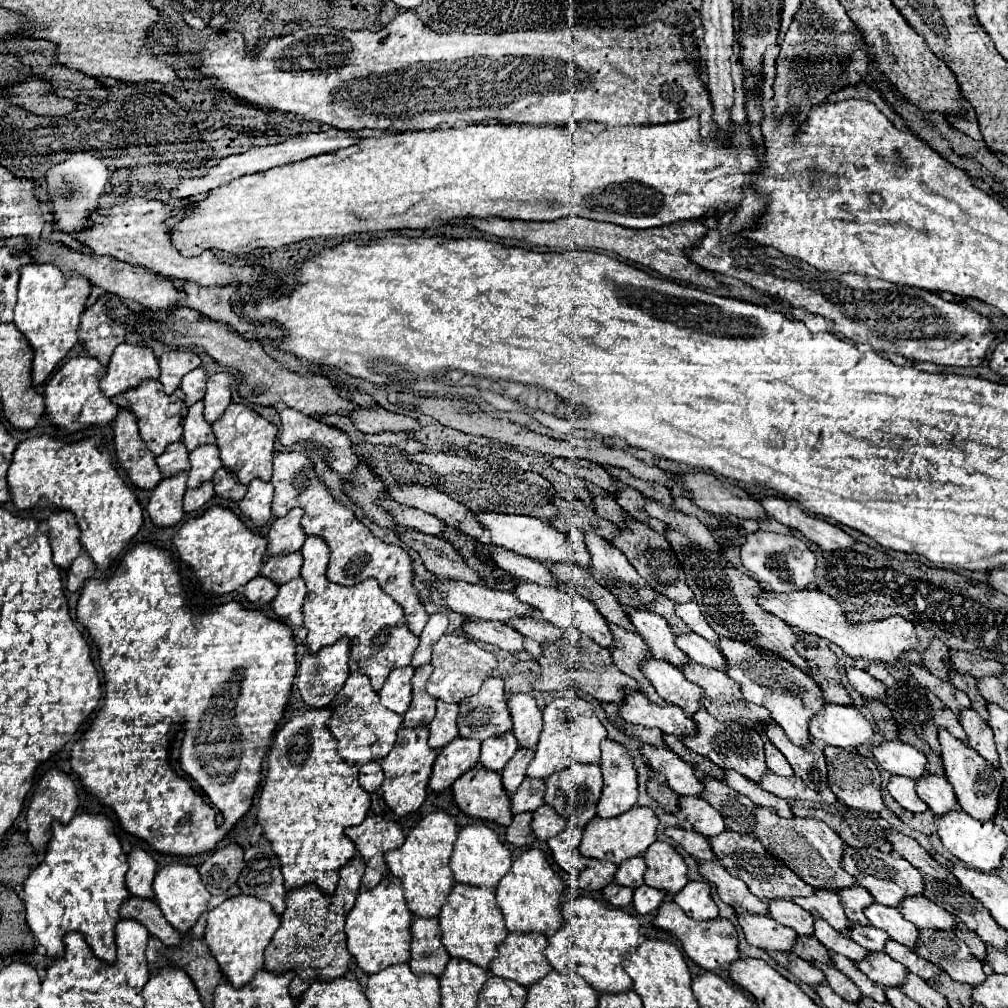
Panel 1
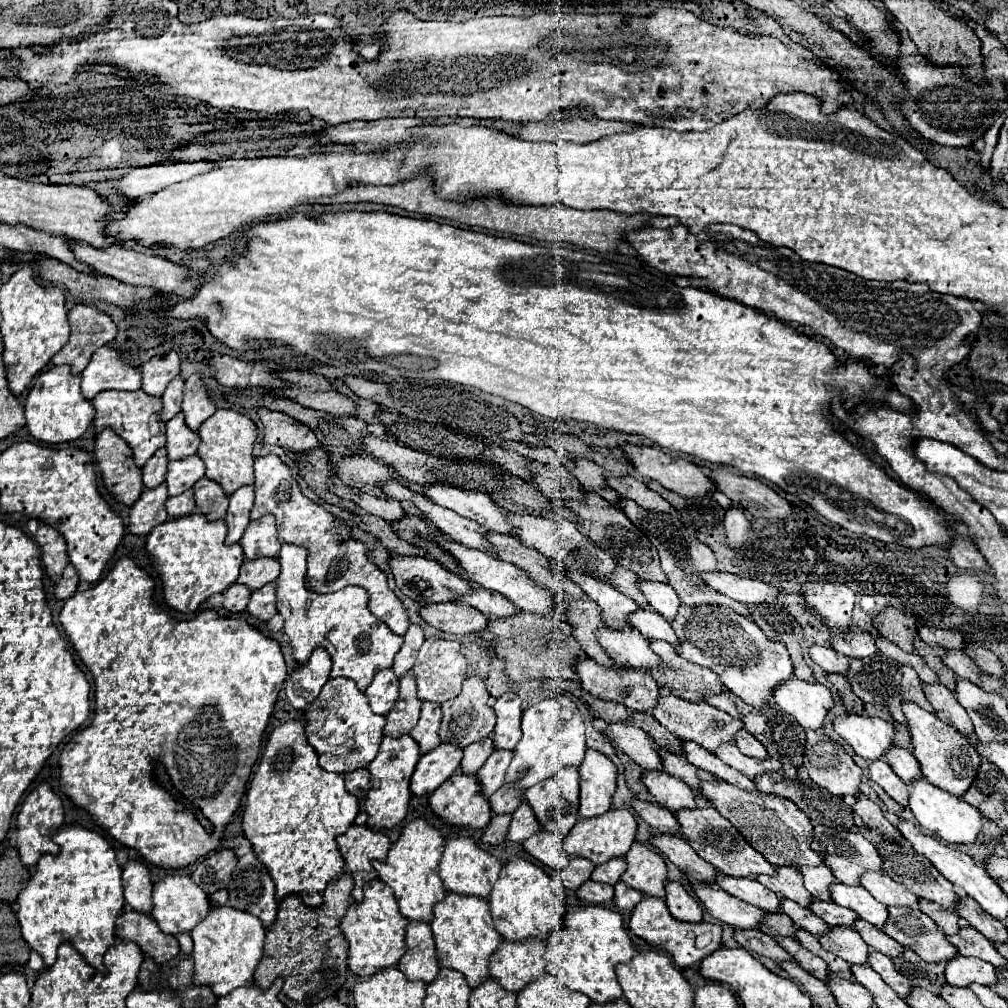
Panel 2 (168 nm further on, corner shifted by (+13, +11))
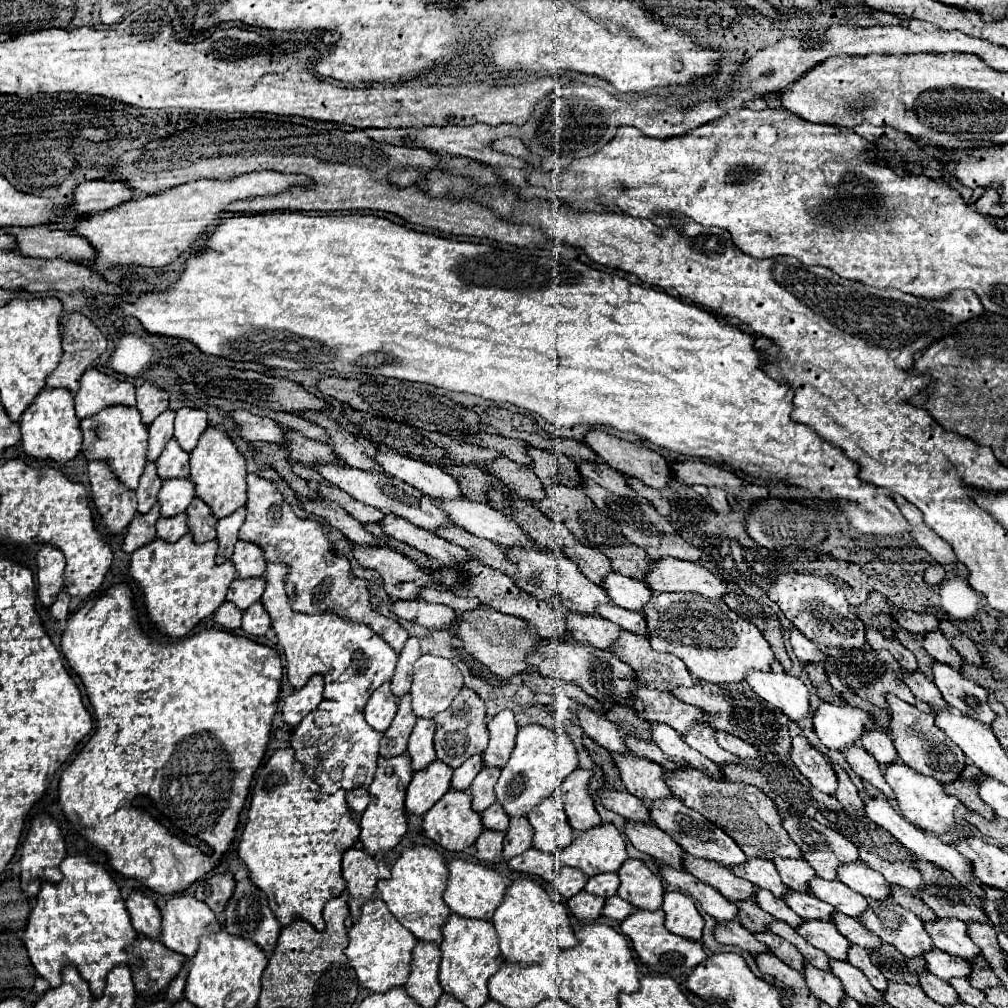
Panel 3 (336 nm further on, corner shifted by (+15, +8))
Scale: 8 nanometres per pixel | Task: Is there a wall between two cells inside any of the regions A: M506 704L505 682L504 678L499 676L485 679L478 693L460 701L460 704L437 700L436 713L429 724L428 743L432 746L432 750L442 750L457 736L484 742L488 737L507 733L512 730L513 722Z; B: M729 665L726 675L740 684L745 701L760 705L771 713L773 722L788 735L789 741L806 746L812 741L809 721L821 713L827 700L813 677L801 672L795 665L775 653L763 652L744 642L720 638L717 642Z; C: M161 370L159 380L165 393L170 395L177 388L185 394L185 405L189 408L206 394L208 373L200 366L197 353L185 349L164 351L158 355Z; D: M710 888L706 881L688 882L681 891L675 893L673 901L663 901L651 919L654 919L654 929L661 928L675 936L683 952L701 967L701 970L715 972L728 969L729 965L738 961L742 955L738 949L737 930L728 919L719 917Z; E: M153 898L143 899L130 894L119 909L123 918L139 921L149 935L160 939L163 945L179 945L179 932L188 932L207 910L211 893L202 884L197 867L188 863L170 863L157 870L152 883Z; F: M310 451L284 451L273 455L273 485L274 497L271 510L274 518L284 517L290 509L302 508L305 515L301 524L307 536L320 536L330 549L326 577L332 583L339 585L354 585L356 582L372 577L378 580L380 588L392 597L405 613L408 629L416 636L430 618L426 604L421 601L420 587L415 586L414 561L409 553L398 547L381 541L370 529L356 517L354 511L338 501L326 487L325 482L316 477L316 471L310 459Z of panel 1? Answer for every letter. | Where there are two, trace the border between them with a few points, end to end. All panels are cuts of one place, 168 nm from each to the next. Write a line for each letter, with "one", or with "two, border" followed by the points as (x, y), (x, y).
A: two, border (459, 704), (456, 719), (459, 735)
B: one
C: two, border (199, 366), (193, 368), (180, 380), (179, 387)
D: two, border (673, 901), (691, 918), (708, 920), (716, 916), (718, 917)
E: two, border (154, 897), (163, 917), (178, 932)
F: one

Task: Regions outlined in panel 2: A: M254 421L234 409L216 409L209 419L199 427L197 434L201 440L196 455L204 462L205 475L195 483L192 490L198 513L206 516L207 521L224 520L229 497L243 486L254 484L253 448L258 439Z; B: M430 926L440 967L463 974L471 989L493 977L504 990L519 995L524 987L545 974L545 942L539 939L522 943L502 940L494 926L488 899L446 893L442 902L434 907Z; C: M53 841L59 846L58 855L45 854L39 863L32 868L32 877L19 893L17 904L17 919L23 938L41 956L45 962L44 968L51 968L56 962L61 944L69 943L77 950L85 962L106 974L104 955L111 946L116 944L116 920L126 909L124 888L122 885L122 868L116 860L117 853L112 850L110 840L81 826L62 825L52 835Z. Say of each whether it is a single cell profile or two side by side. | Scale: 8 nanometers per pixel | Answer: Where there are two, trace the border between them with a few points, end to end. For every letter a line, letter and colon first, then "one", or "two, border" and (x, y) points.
A: two, border (204, 477), (206, 476), (215, 481), (228, 497)
B: two, border (502, 940), (488, 960), (490, 976)
C: one

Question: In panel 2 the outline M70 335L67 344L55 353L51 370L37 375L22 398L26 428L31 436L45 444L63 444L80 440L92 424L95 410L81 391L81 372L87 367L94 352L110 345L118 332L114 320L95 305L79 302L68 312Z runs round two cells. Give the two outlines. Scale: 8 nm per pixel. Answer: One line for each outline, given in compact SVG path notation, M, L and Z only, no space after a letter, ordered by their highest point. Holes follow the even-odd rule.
M79 302L68 312L70 335L67 344L55 353L51 364L69 366L74 376L87 367L94 352L110 345L118 332L114 320L95 305Z
M66 365L53 366L51 370L37 375L22 402L29 434L49 445L80 440L94 419L93 405L81 391L81 376L74 376Z

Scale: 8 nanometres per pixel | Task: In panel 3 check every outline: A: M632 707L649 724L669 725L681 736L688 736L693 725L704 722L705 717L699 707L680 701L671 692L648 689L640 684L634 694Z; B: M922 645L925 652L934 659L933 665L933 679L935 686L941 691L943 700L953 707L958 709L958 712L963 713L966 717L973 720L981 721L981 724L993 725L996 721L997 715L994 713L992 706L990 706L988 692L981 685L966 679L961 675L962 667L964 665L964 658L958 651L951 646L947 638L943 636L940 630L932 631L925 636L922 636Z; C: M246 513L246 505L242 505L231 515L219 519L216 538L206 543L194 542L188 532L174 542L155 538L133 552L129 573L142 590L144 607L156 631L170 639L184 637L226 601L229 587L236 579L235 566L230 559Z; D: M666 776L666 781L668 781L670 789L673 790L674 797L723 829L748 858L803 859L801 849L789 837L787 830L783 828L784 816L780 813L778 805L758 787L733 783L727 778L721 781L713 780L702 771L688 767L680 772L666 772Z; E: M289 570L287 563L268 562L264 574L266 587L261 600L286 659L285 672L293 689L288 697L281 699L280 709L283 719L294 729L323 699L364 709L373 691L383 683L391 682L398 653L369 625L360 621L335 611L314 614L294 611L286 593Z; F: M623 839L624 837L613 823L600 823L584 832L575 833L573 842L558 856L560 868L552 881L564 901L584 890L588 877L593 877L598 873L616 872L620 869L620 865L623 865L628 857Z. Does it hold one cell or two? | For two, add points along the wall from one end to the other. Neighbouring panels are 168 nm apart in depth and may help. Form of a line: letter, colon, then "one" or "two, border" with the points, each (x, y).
A: one
B: two, border (934, 662), (944, 662), (959, 672)
C: two, border (216, 538), (215, 561), (219, 563), (227, 559), (229, 560)
D: one
E: two, border (293, 688), (298, 688), (313, 674), (317, 673), (324, 680), (324, 698)
F: two, border (560, 866), (575, 866), (587, 878)

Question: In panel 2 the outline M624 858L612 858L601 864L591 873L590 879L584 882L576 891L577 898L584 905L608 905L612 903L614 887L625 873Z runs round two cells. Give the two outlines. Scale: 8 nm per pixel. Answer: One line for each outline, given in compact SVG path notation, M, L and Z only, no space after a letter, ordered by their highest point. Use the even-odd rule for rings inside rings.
M612 858L611 861L601 864L591 873L590 880L594 882L600 882L604 884L610 884L615 887L617 882L620 882L620 878L625 873L626 862L624 858Z
M587 880L576 891L577 898L584 905L608 905L612 903L614 895L614 886L594 880Z

